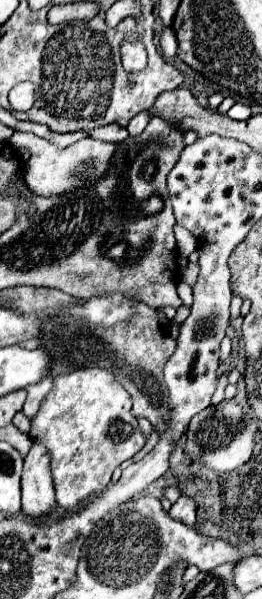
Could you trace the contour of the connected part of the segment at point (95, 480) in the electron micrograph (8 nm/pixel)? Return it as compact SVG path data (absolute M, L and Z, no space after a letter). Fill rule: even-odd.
M76 369L54 377L54 389L32 419L30 437L42 441L50 451L56 501L62 509L74 511L90 495L100 493L110 483L114 469L144 447L144 437L130 409L128 391L108 369Z

